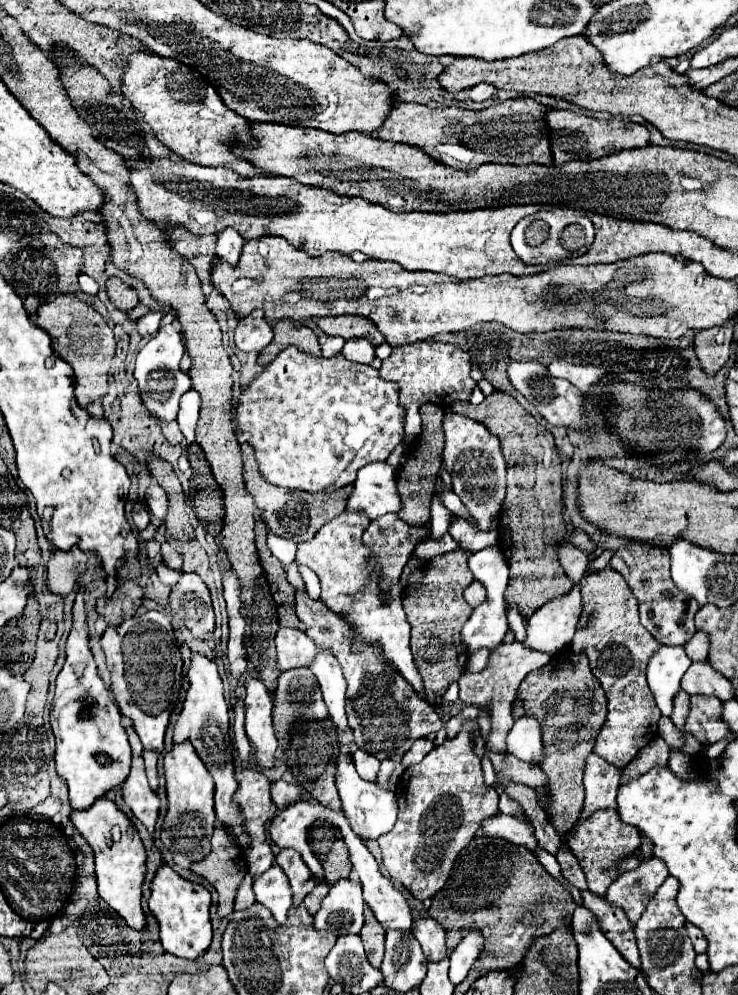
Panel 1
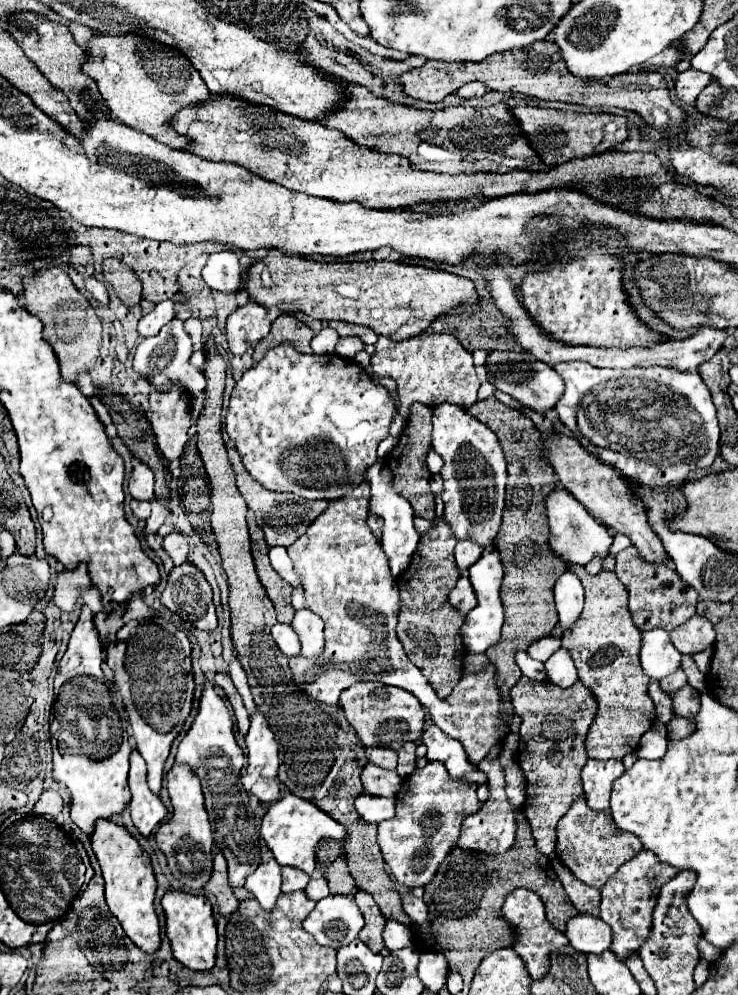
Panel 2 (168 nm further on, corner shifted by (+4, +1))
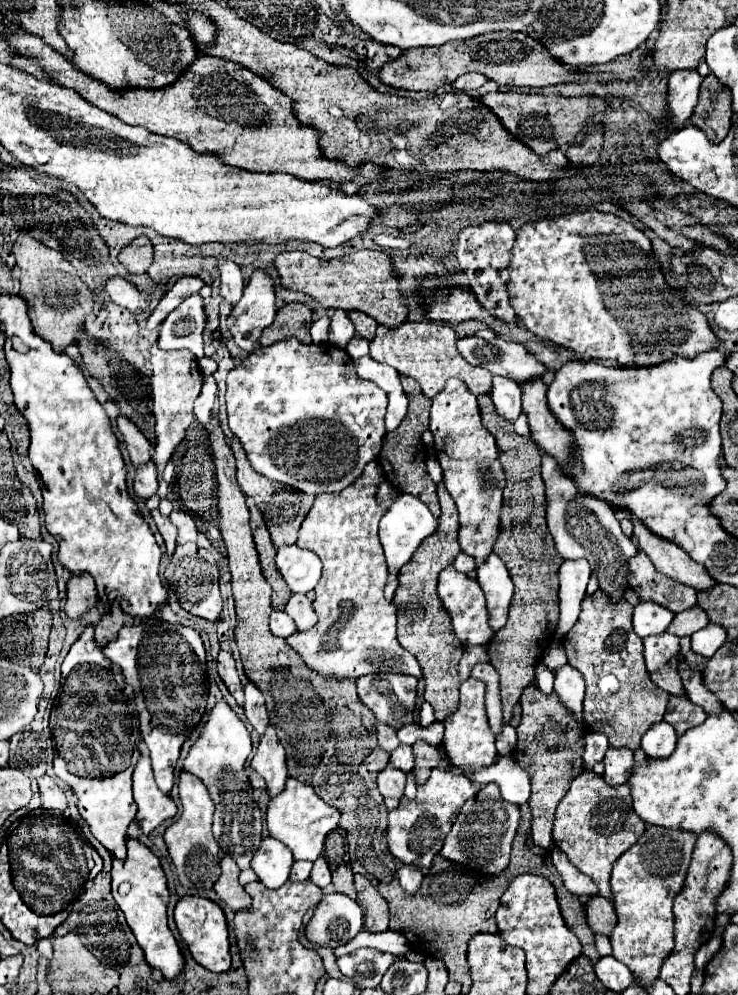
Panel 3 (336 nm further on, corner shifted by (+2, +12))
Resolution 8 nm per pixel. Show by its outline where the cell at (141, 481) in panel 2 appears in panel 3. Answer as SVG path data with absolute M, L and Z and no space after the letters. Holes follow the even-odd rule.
M120 415L120 417L116 419L116 425L118 425L120 433L122 433L124 439L126 439L126 447L128 447L132 465L134 465L136 469L140 469L142 465L150 463L150 459L152 459L152 457L150 457L152 447L150 447L150 443L148 443L148 439L138 431L138 427L136 427L128 417L124 417L124 415Z

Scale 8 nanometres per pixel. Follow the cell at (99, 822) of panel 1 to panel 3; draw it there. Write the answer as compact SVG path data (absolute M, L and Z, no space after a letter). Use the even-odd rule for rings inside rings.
M126 839L128 855L126 861L116 861L112 857L112 895L122 913L126 915L126 923L138 939L138 945L144 949L146 961L164 973L164 979L174 979L180 975L184 967L184 957L180 947L166 925L166 905L168 905L168 887L166 875L162 871L160 859L138 839Z

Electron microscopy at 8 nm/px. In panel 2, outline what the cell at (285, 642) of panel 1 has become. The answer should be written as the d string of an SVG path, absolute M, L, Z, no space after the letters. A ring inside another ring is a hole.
M274 624L270 634L282 654L286 654L288 658L300 654L300 640L298 640L296 632L292 632L290 624Z

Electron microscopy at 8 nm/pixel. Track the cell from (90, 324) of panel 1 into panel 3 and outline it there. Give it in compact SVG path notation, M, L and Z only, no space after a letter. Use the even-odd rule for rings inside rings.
M22 235L14 249L16 265L20 267L20 295L30 305L30 321L34 331L52 343L56 353L66 351L68 345L74 345L78 335L84 331L84 321L94 309L94 299L86 283L78 277L76 269L64 259L60 251L54 251L30 235Z

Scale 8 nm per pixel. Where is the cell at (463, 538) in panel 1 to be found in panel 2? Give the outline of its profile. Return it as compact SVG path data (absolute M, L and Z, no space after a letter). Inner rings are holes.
M464 540L456 544L456 556L460 560L460 574L464 574L482 554L482 548L478 544L472 544L472 540Z

